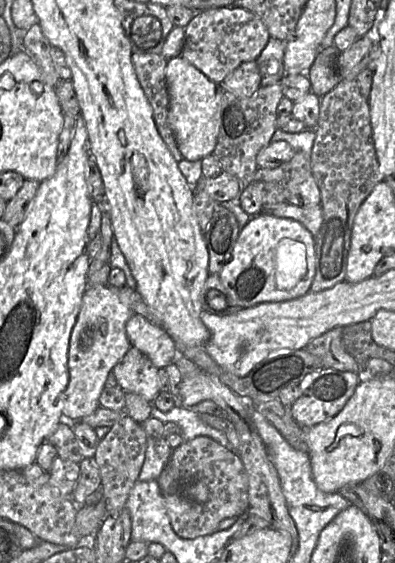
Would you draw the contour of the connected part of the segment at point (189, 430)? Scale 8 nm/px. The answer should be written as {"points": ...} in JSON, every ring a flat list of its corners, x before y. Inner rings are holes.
{"points":[[178,405,168,412,163,412,152,406,151,416,163,423,174,422,181,428,181,435,184,442,194,439,197,436,208,436,232,451,233,447,226,434,204,423,199,415,181,405]]}

